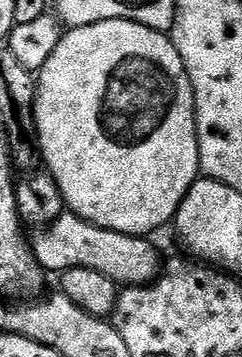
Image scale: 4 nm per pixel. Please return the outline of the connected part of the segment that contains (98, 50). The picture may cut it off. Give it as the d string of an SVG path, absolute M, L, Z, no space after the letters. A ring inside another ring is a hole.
M106 20L89 26L72 28L64 31L53 54L37 72L35 86L35 139L42 167L46 175L57 186L66 211L72 212L89 224L98 228L129 234L130 236L150 237L150 232L172 223L185 194L195 185L199 171L199 139L195 125L195 95L189 74L185 70L185 62L181 54L177 54L175 43L166 32L158 32L149 26L141 26L128 20Z

